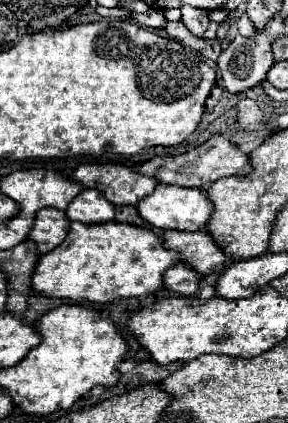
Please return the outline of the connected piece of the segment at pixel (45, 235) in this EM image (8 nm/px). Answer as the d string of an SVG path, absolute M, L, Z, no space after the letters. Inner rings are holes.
M44 207L38 211L34 229L30 231L28 239L32 239L38 245L40 253L48 253L64 241L68 231L70 231L70 221L66 213L54 207Z

